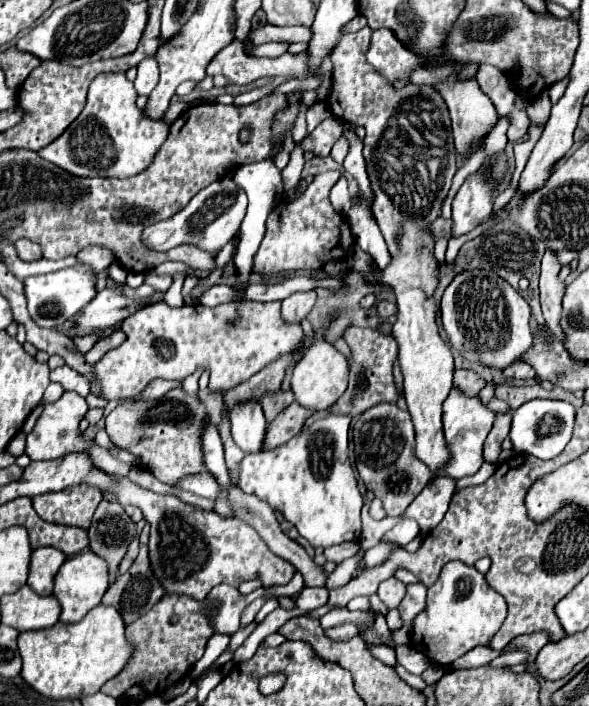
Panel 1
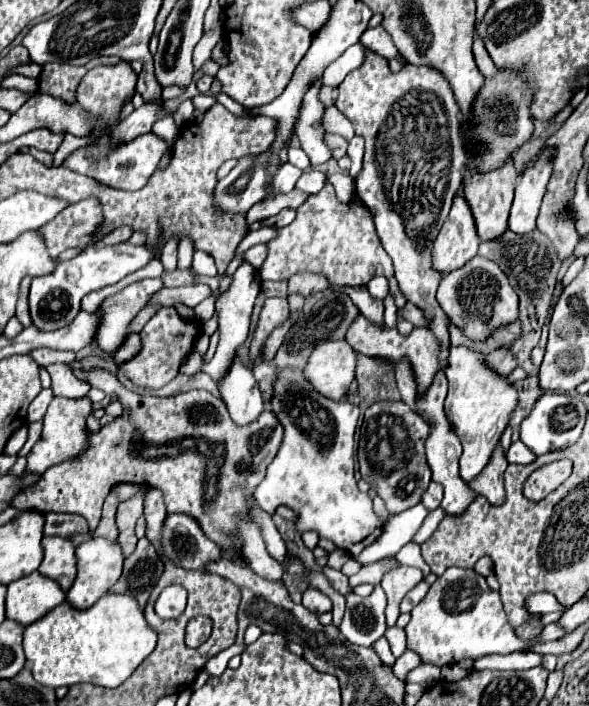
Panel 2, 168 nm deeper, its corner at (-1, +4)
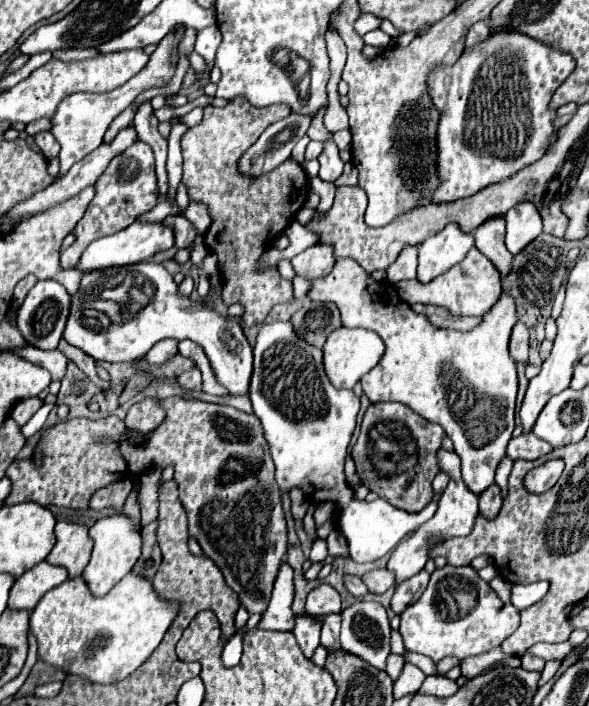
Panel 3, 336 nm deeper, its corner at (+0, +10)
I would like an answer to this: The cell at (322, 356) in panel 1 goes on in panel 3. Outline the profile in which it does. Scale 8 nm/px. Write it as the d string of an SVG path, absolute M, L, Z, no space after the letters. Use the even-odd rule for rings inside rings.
M340 327L328 335L328 339L322 347L322 353L324 353L324 371L330 379L330 383L336 389L352 389L360 381L360 377L366 375L378 363L378 359L384 353L384 343L372 331Z

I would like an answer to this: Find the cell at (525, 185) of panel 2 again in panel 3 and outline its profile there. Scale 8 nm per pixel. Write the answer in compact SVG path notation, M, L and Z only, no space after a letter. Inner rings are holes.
M520 201L506 213L506 247L510 253L518 253L542 233L542 217L532 201Z

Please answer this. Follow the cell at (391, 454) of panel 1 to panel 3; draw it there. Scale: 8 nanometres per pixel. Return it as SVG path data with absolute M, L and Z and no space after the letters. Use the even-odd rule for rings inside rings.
M372 403L362 419L360 437L352 449L352 459L356 463L356 471L362 477L362 483L378 493L378 497L386 499L388 503L396 505L404 511L420 511L424 509L432 499L432 479L440 471L436 465L436 449L440 449L440 439L444 435L444 429L438 423L432 423L418 413L412 413L412 409L404 403ZM376 431L390 433L386 435L386 441L376 441ZM378 459L390 459L392 467L382 467ZM404 459L416 459L416 465L412 469L396 467Z

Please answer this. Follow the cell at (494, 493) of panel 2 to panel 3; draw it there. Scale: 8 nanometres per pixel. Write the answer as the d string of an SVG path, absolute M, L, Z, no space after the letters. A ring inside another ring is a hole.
M492 483L488 489L480 493L480 513L486 517L494 517L500 511L502 505L502 491L496 483Z

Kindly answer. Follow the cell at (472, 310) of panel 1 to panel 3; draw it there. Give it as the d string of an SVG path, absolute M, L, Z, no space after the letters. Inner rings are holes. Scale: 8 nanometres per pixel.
M476 247L470 249L470 253L460 265L454 265L448 273L442 273L430 283L420 283L418 279L410 279L410 281L398 281L394 283L394 287L398 297L406 301L408 305L414 305L414 303L440 305L440 307L446 307L452 315L468 315L468 317L484 317L502 295L500 271Z

